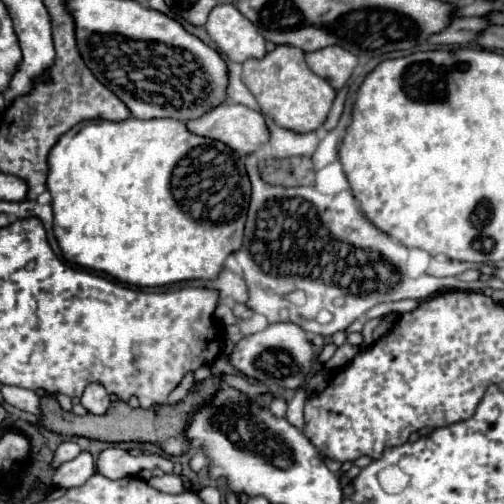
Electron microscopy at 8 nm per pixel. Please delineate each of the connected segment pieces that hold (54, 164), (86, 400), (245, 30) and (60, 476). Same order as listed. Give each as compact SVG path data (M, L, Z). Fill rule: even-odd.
M124 119L124 121L84 121L70 131L66 131L56 145L48 153L48 179L46 187L52 195L52 211L54 211L54 235L64 253L64 259L70 263L78 263L82 267L104 271L118 281L138 285L138 287L158 287L170 285L176 281L188 279L214 279L224 267L226 258L240 249L244 237L244 221L246 209L250 201L250 181L244 169L244 161L224 143L210 141L206 137L194 135L186 123L172 119Z
M98 383L88 385L86 391L84 391L84 395L82 395L82 405L84 405L90 413L94 413L94 415L104 415L104 413L108 411L110 403L112 403L112 401L110 401L110 395L108 395L106 389L104 389L102 385L98 385Z
M232 3L216 5L204 27L218 49L232 61L244 63L248 57L264 57L266 53L264 37Z
M80 453L76 459L66 461L58 467L58 471L54 473L54 485L56 487L78 487L84 485L92 475L96 473L96 465L94 465L94 457L90 453Z

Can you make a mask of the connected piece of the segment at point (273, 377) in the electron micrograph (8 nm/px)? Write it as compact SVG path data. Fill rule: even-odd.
M274 323L264 331L244 337L232 351L230 363L248 377L254 377L264 383L276 383L284 389L300 389L310 373L316 359L314 345L306 339L306 331L294 323Z

